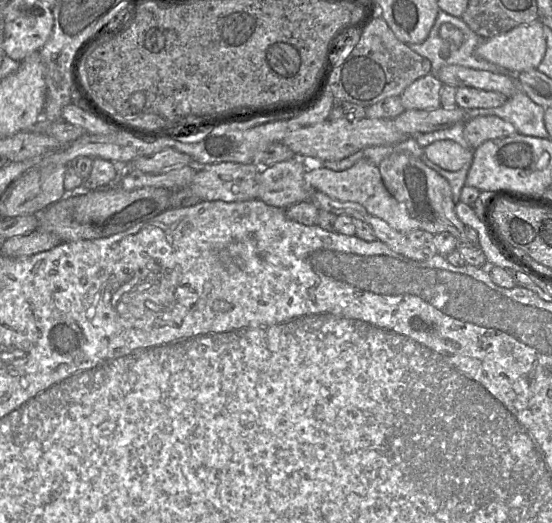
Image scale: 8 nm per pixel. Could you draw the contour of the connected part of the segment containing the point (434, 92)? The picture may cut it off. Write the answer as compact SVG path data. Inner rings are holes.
M431 73L415 80L400 94L404 109L434 110L440 108L442 85L443 83Z

